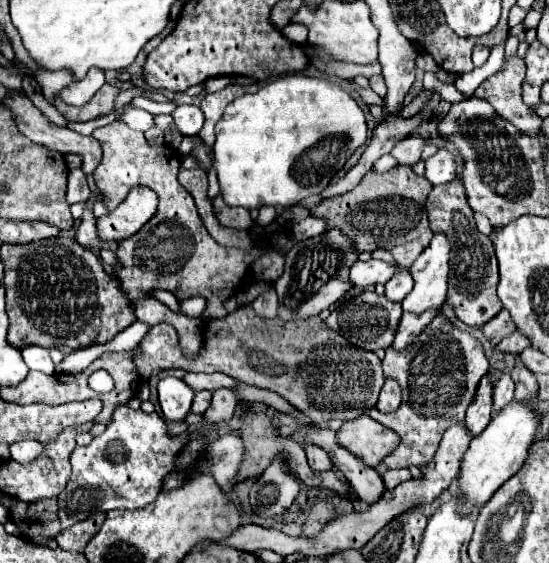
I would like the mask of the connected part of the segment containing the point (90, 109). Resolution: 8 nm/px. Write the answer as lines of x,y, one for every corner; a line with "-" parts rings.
104,84
104,86
94,94
94,98
92,98
88,104
80,106
80,108
68,106
68,104
62,102
60,98
56,98
56,104
54,104
54,106
58,108
58,112
60,112
68,122
88,122
88,120
94,120
94,118
98,118
98,116
102,116
102,114
108,114
108,112
114,108
114,98
116,98
118,92
120,92
118,88
114,88
114,86
110,86
110,84

